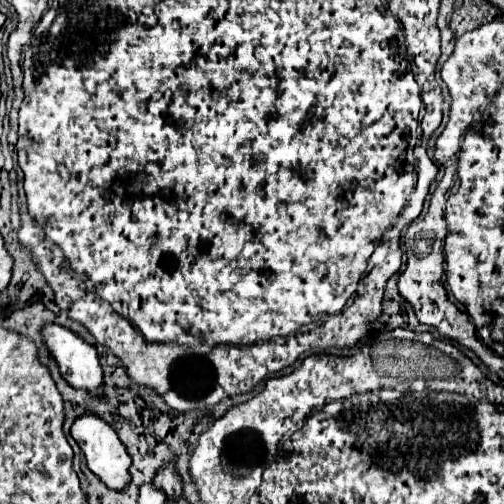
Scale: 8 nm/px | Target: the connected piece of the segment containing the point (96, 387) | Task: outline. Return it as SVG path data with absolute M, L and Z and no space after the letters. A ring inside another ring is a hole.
M48 324L44 328L44 342L72 388L86 390L98 398L104 396L102 368L94 346L58 324Z

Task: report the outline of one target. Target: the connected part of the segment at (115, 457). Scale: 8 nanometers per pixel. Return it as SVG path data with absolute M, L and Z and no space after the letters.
M82 414L74 424L72 424L72 438L76 440L76 444L80 446L84 458L86 458L86 466L112 490L124 490L130 484L130 456L124 448L124 444L118 440L118 434L98 416L94 414Z

